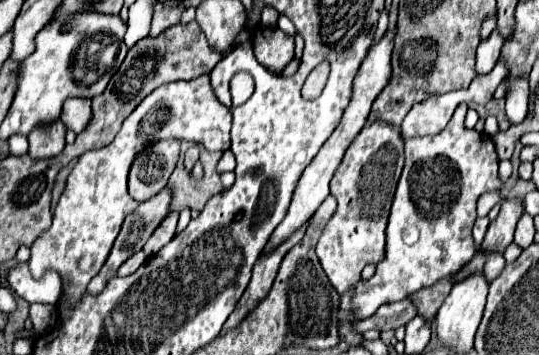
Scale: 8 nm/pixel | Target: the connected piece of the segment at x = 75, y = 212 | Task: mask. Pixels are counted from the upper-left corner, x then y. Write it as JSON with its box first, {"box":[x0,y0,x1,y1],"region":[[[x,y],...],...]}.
{"box":[29,75,231,315],"region":[[[201,75],[191,81],[173,81],[157,87],[123,121],[121,131],[107,147],[87,151],[79,157],[67,177],[67,187],[55,209],[53,223],[49,231],[33,243],[29,259],[29,271],[35,279],[41,279],[47,271],[59,273],[63,285],[55,305],[59,315],[67,315],[79,303],[87,283],[103,267],[123,219],[141,205],[127,191],[127,175],[139,151],[161,139],[203,143],[209,151],[225,151],[231,145],[229,131],[231,107],[217,101],[209,75]]]}

